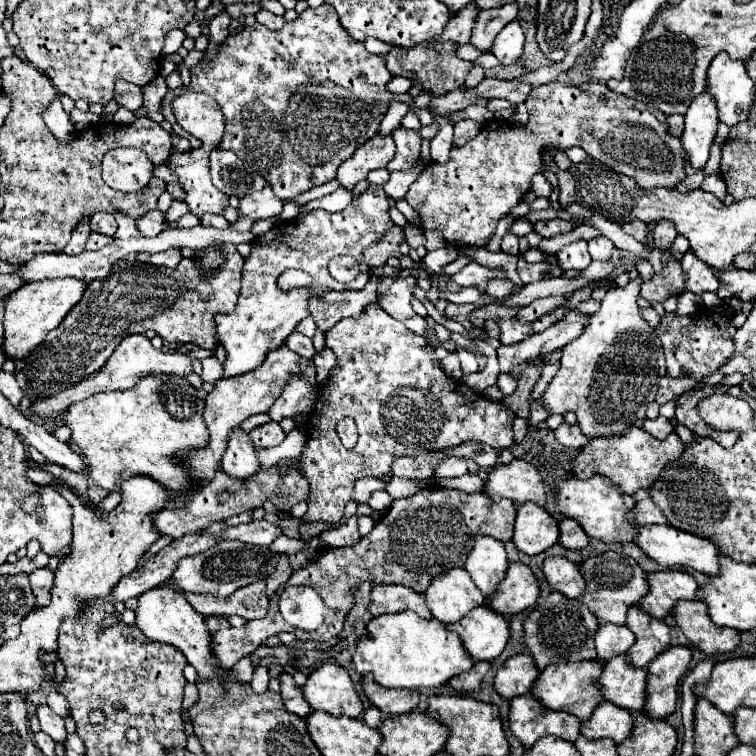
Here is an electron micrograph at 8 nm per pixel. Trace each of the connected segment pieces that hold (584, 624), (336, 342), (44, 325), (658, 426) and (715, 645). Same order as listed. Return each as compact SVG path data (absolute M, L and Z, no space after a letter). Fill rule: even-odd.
M552 592L548 598L538 602L528 618L524 620L524 642L530 654L536 660L536 666L544 670L550 662L576 662L576 660L592 660L596 658L594 634L598 630L596 616L580 602L570 600L560 592Z
M380 304L366 306L360 316L344 318L342 322L338 322L338 326L330 328L326 332L326 346L336 354L338 364L330 372L328 384L322 386L316 408L308 414L306 422L308 444L302 452L302 462L298 464L298 468L310 480L310 498L308 512L302 520L338 522L344 514L346 502L354 498L356 480L366 476L390 474L392 462L398 456L416 456L424 452L452 448L466 440L484 442L496 450L512 446L512 422L516 416L506 410L502 402L490 400L484 394L474 392L462 380L456 382L448 378L440 368L440 360L434 354L424 352L424 338L418 338L414 332L402 326L402 322L386 314ZM346 416L356 422L360 434L352 450L346 450L336 434L336 422Z
M54 278L40 282L26 282L18 290L8 296L6 316L4 316L4 344L6 354L14 360L26 358L36 346L40 346L46 338L46 332L60 326L64 316L80 302L88 280L78 278Z
M658 416L656 420L644 420L644 426L642 426L642 430L646 430L648 434L652 434L654 438L660 438L660 440L666 440L668 438L668 434L672 432L672 424L670 424L670 420L668 418L664 418L664 416Z
M702 600L678 602L672 610L672 616L686 638L692 640L708 656L728 654L740 646L740 632L712 624L706 602Z

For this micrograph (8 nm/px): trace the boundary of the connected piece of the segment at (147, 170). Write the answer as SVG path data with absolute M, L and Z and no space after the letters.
M116 148L102 160L102 178L116 191L138 192L153 177L154 166L147 154L138 148Z

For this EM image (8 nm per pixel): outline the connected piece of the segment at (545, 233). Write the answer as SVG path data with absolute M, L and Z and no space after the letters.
M554 218L554 220L548 220L548 222L536 222L534 230L538 230L538 234L542 234L542 238L550 238L550 236L556 236L556 234L570 232L574 226L576 224L572 220Z

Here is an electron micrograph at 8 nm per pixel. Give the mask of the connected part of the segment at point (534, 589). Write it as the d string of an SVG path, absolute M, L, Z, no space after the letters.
M512 562L506 578L500 582L498 590L486 598L486 604L502 616L512 616L534 608L538 596L540 586L534 572L522 562Z

